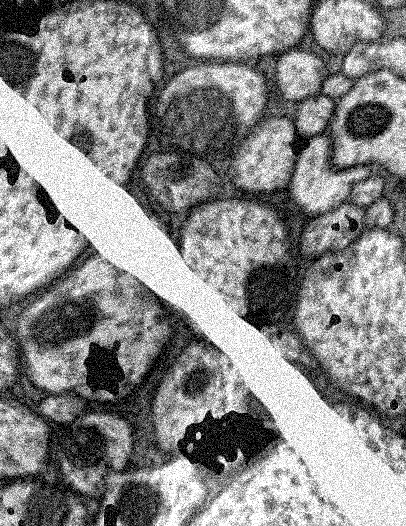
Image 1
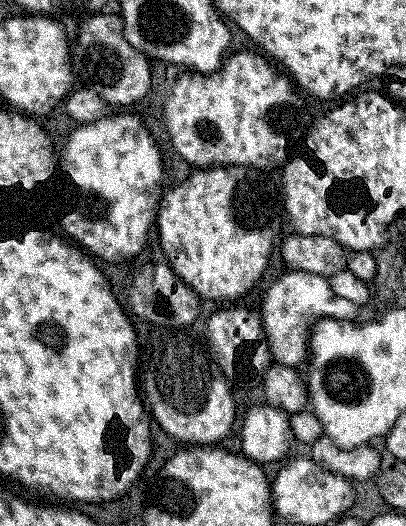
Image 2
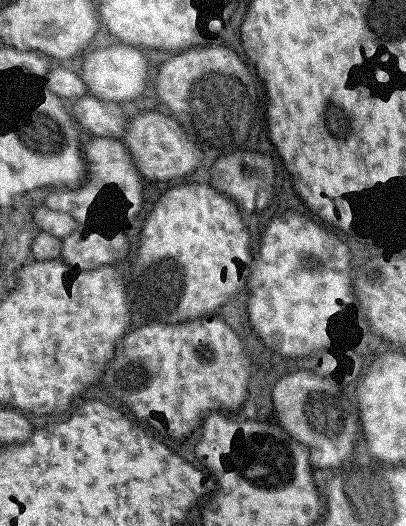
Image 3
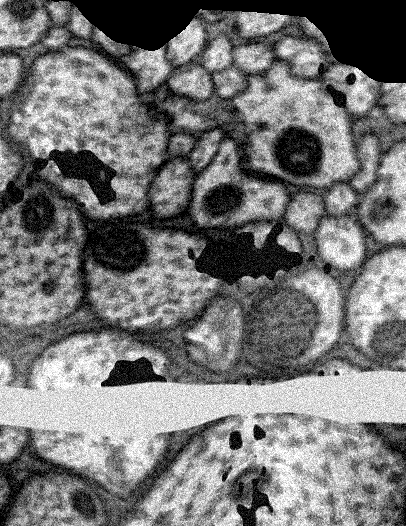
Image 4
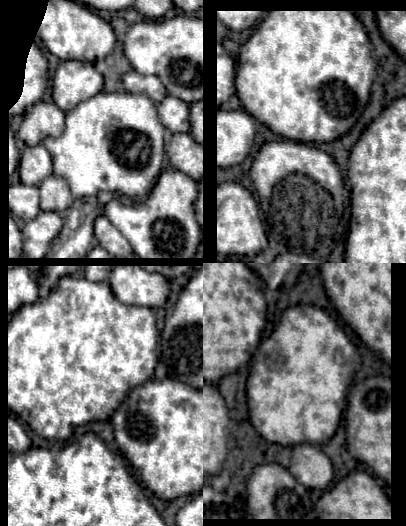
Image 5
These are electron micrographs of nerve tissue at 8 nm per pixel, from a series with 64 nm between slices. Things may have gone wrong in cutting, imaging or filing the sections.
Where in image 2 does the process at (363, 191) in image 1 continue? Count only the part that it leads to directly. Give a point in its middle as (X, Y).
(345, 284)

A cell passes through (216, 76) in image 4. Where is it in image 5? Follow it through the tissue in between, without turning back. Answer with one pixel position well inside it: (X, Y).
(55, 197)

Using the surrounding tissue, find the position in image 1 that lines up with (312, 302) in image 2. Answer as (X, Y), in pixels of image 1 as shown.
(333, 182)

